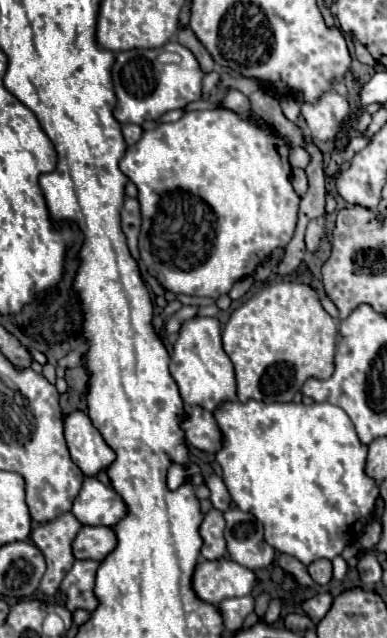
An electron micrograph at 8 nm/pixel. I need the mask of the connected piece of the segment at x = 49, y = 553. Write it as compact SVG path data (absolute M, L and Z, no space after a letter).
M63 513L57 519L41 523L31 531L31 539L41 549L47 563L47 571L41 579L41 591L45 595L53 595L63 575L71 569L75 561L71 543L81 527L83 525L75 519L73 513Z

